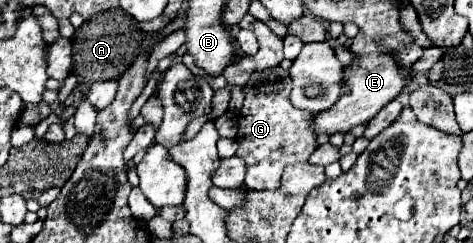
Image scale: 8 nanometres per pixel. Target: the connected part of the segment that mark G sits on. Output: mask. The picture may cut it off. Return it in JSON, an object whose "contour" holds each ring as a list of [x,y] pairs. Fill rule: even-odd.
{"contour":[[[271,67],[263,71],[255,71],[249,83],[259,85],[245,85],[245,101],[239,111],[239,149],[237,155],[245,161],[245,187],[249,189],[277,189],[281,173],[285,165],[307,161],[307,157],[317,147],[315,133],[311,133],[311,113],[297,109],[289,101],[291,93],[291,79],[287,71],[281,67]]]}

